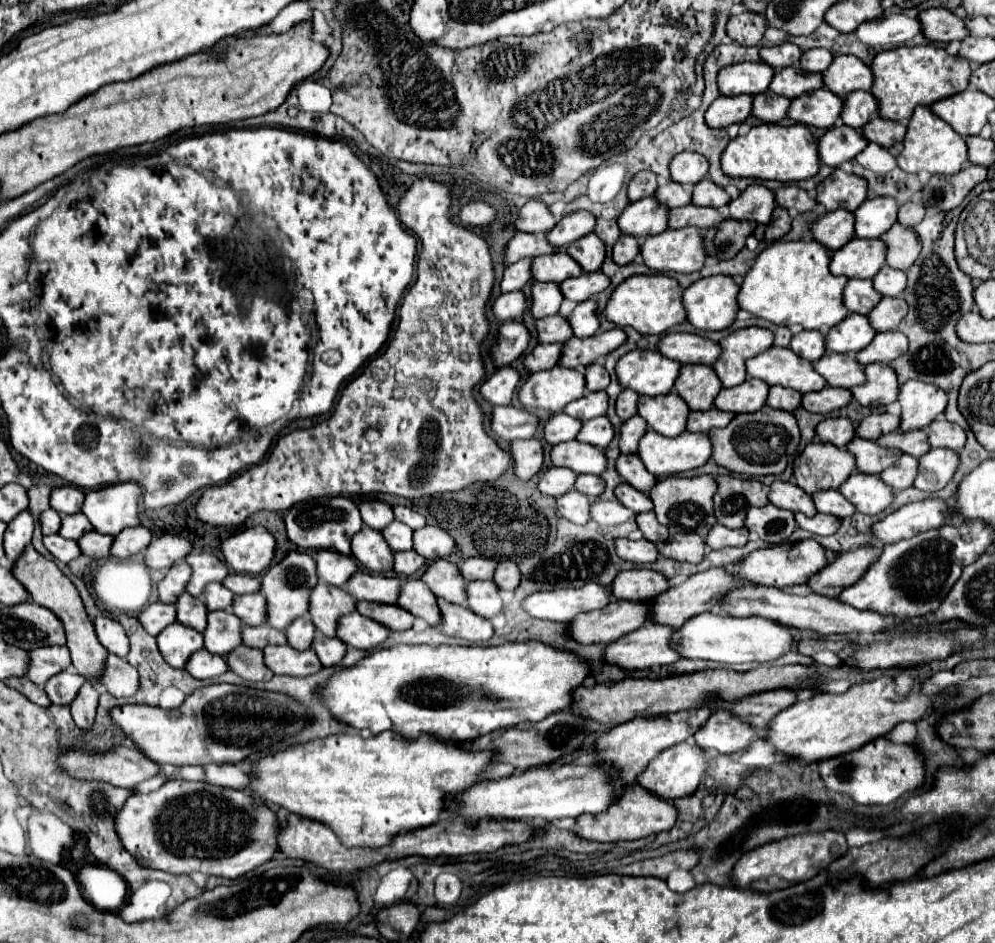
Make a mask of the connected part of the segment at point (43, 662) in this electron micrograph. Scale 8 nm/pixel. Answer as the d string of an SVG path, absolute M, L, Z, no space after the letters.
M37 647L37 651L29 651L29 671L25 673L29 681L37 687L43 687L45 681L65 669L71 667L71 657L67 647Z

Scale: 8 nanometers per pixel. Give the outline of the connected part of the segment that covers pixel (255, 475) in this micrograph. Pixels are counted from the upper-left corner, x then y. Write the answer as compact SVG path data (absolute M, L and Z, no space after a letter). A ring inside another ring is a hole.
M421 179L399 201L399 219L421 237L423 251L417 263L417 281L403 297L401 319L385 353L371 359L365 371L341 391L339 403L323 423L283 435L267 461L243 471L223 487L205 489L195 505L201 521L239 525L255 511L285 511L299 501L327 495L389 493L415 499L461 491L477 481L495 481L507 471L511 463L509 453L501 451L483 431L483 413L473 399L473 387L483 379L479 345L489 331L485 303L495 279L493 265L485 241L449 219L449 195L441 195L439 191L447 193L443 185Z

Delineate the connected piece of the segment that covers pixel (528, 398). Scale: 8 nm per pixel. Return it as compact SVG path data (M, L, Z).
M555 365L553 369L529 375L529 379L519 389L519 403L529 411L543 409L543 411L551 411L551 413L561 413L567 403L571 403L575 399L581 399L583 395L585 395L583 373L579 373L575 369L565 369L565 367Z

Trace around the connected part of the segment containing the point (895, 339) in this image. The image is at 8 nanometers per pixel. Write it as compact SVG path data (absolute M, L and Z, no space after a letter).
M885 331L885 333L877 333L873 343L869 343L869 347L861 349L857 353L857 361L861 365L869 365L869 363L889 363L893 359L897 359L899 355L903 355L907 351L907 337L899 331Z

